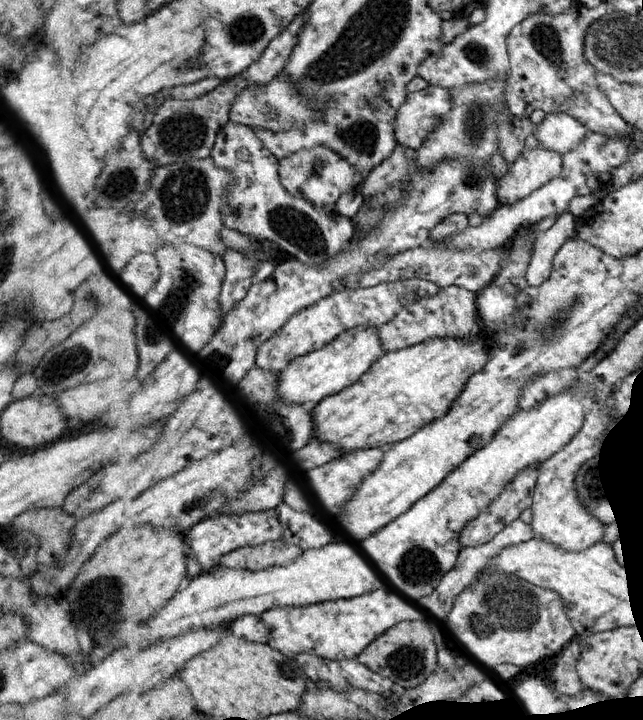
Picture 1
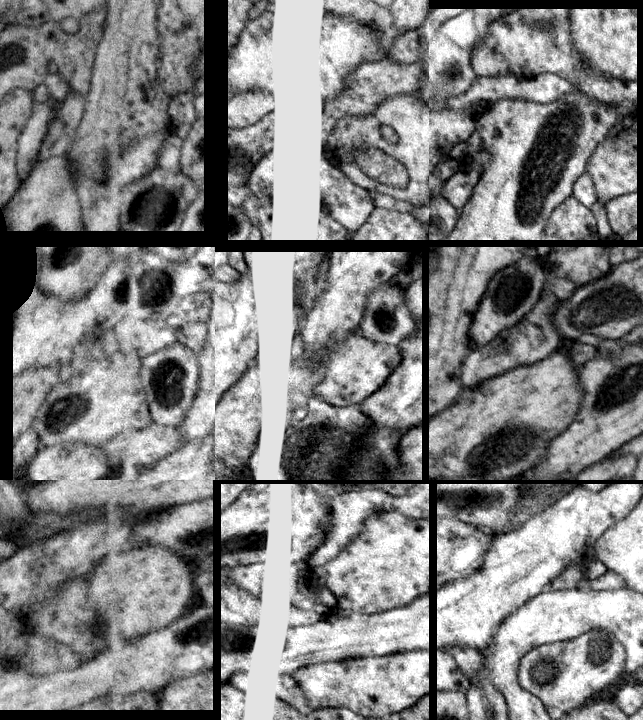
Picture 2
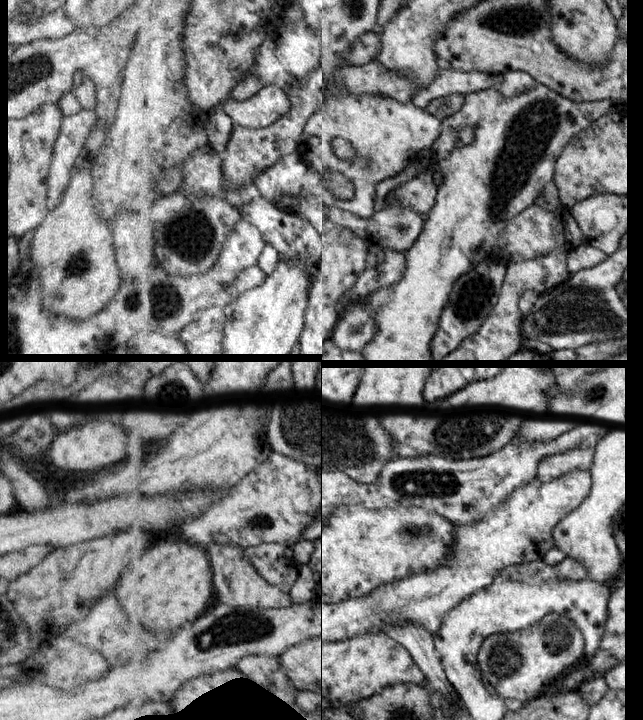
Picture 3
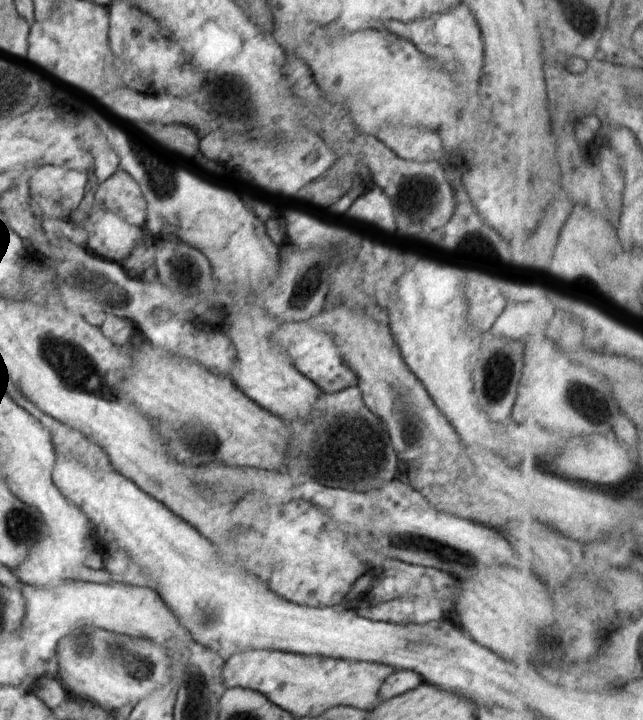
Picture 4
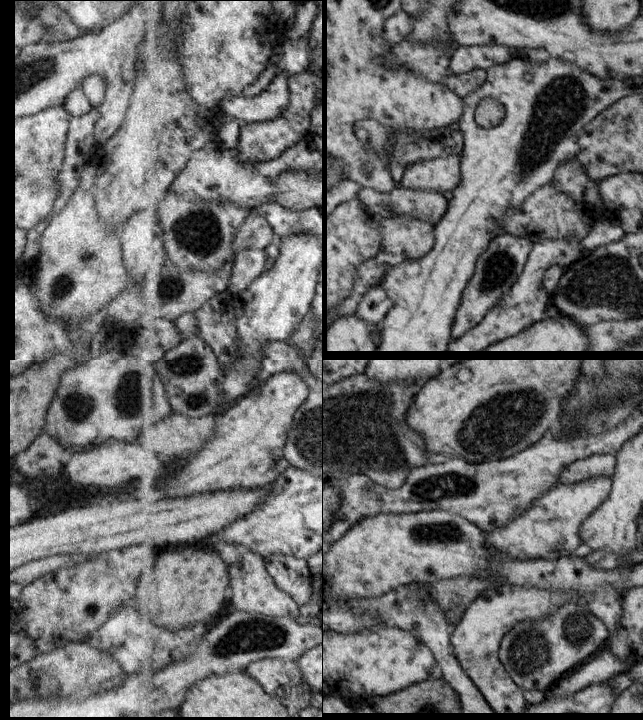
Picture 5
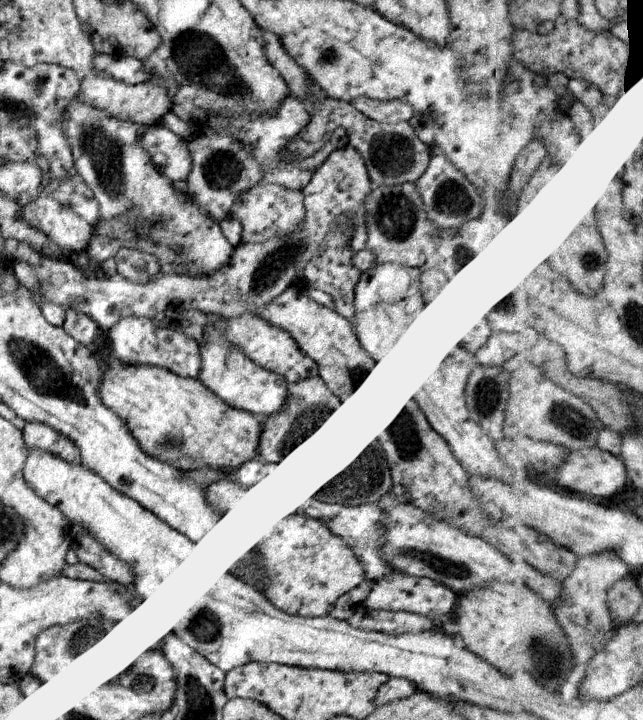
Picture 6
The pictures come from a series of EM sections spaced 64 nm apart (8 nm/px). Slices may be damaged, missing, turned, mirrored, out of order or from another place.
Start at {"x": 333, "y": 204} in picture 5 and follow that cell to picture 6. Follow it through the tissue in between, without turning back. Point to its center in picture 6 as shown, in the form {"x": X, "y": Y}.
{"x": 260, "y": 272}

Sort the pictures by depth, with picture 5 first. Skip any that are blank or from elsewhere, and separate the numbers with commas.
5, 3, 2, 4, 6, 1

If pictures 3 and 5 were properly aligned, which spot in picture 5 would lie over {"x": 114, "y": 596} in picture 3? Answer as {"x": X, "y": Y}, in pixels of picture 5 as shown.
{"x": 125, "y": 603}

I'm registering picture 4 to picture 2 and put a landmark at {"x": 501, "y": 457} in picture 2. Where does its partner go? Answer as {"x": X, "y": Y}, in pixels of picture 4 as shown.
{"x": 186, "y": 441}

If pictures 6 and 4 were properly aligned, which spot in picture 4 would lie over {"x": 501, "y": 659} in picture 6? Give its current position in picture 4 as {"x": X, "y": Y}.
{"x": 506, "y": 650}

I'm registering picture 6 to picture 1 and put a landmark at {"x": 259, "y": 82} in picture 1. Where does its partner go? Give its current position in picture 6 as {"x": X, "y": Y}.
{"x": 320, "y": 110}

